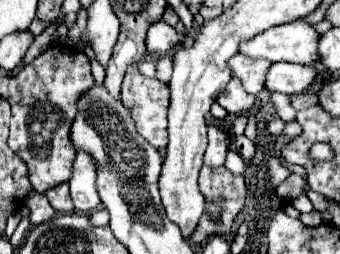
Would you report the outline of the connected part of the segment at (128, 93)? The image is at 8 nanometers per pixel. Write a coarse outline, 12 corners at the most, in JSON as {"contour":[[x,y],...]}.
{"contour":[[132,64],[122,84],[138,134],[168,144],[170,90]]}

